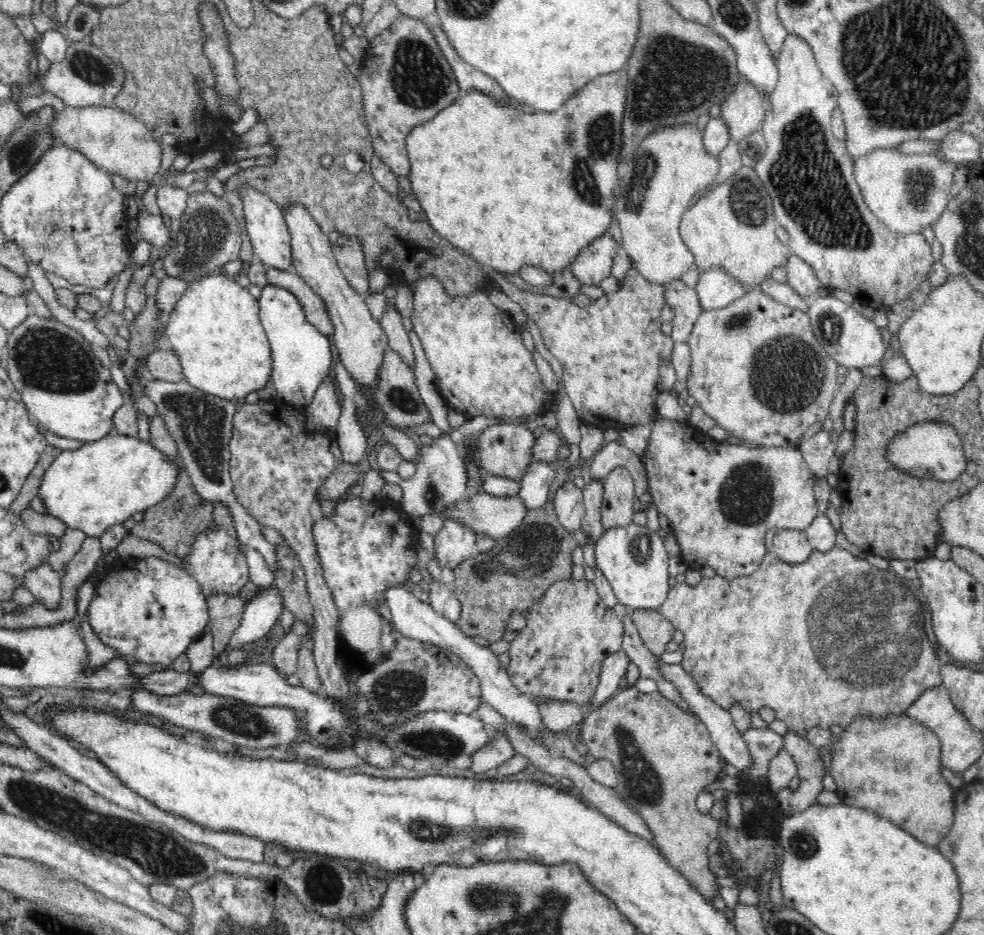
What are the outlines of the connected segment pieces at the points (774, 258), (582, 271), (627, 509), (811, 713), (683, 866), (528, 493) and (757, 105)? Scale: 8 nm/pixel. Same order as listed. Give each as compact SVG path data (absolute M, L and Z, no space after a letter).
M743 166L730 179L716 184L715 188L709 191L708 196L700 197L693 206L690 205L687 208L679 224L679 233L682 242L694 255L695 264L700 273L708 269L722 268L734 280L739 280L743 286L755 288L762 280L770 276L776 266L785 266L788 262L792 252L787 243L781 242L776 237L775 230L779 224L776 224L775 216L772 214L772 200L768 198L766 190L760 184L762 184L760 177L756 175L753 168Z
M605 232L579 252L570 266L572 274L581 284L600 285L611 275L619 248L612 234Z
M624 465L613 468L603 482L601 523L605 530L633 523L634 495L630 471Z
M834 548L829 552L813 551L803 564L790 565L776 558L773 553L766 553L760 568L749 575L724 578L714 575L712 578L702 577L696 586L687 583L676 583L668 592L666 601L657 611L668 619L675 630L684 634L684 659L682 669L696 681L700 692L711 698L713 702L730 711L733 704L739 704L746 712L758 712L762 706L768 706L775 712L778 720L785 722L792 731L807 730L812 727L843 730L853 719L860 716L882 718L888 714L900 715L929 688L941 684L940 656L936 656L936 644L928 639L924 631L924 618L921 615L920 600L902 584L901 576L892 571L881 571L872 567L868 560L853 556L842 548Z
M623 686L613 697L600 704L598 710L588 714L581 724L581 742L596 759L609 760L616 769L615 791L634 809L648 825L653 834L656 849L672 868L682 876L706 900L714 900L719 892L716 875L708 869L708 855L719 836L719 823L709 814L702 814L697 808L697 796L705 786L716 782L720 775L720 751L712 742L705 725L689 710L684 711L675 702L664 698L658 690L647 694L632 686Z
M533 462L521 478L517 496L528 511L546 504L550 484L554 482L555 468L554 464L548 462Z
M741 76L736 89L721 104L720 111L731 140L738 143L751 132L760 131L766 118L766 103L762 92Z

